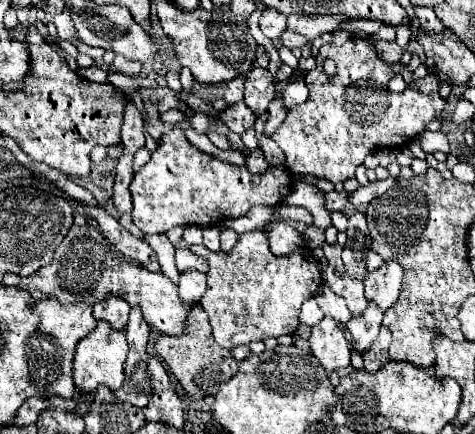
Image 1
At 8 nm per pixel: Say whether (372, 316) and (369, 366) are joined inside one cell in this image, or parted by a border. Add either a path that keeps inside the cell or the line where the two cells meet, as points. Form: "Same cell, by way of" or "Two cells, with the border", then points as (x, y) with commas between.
Two cells, with the border (363, 355), (364, 352), (367, 352), (372, 347), (372, 344), (375, 343), (375, 341), (378, 339), (381, 327), (383, 325)

